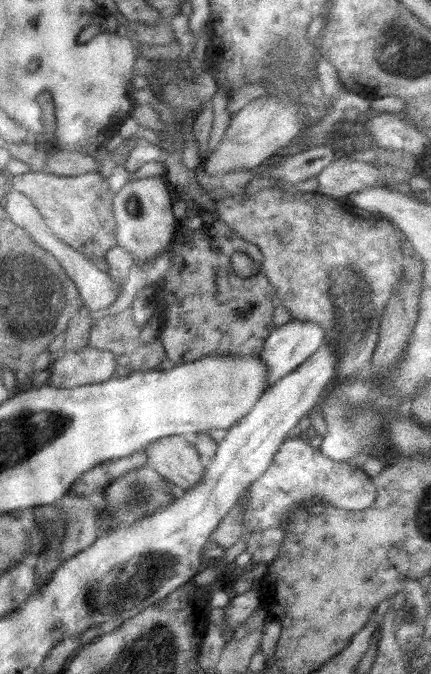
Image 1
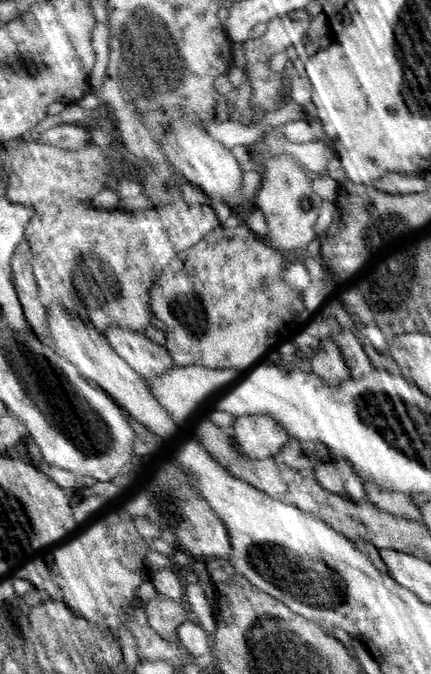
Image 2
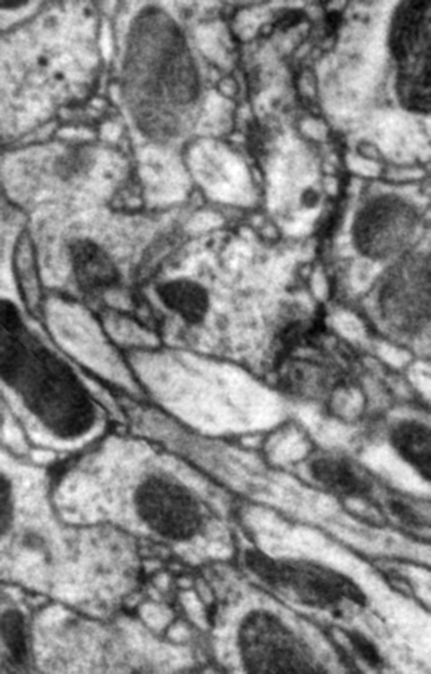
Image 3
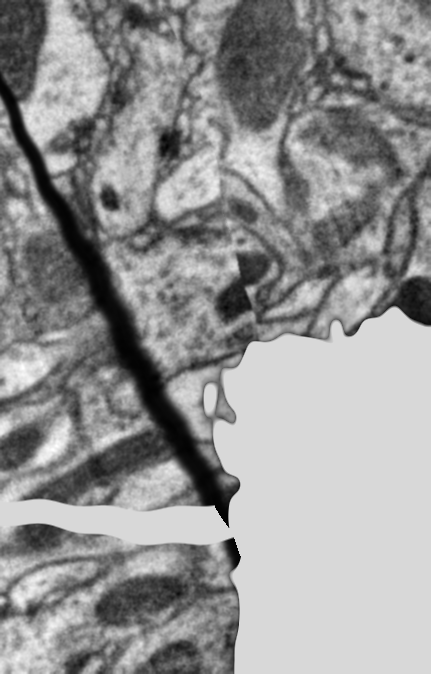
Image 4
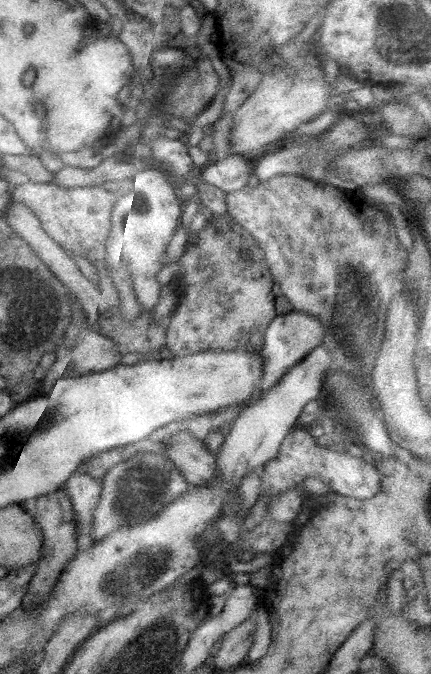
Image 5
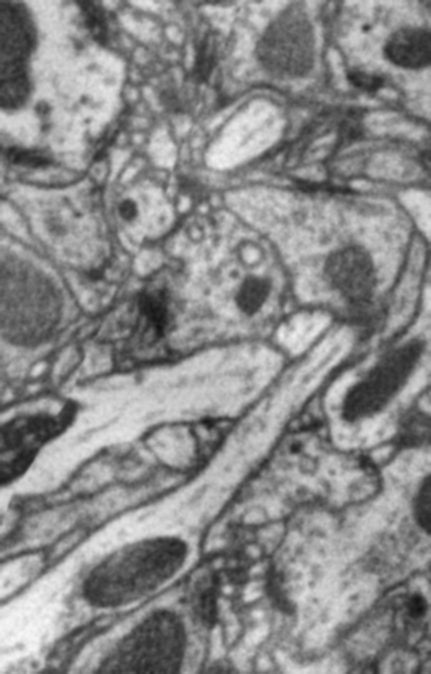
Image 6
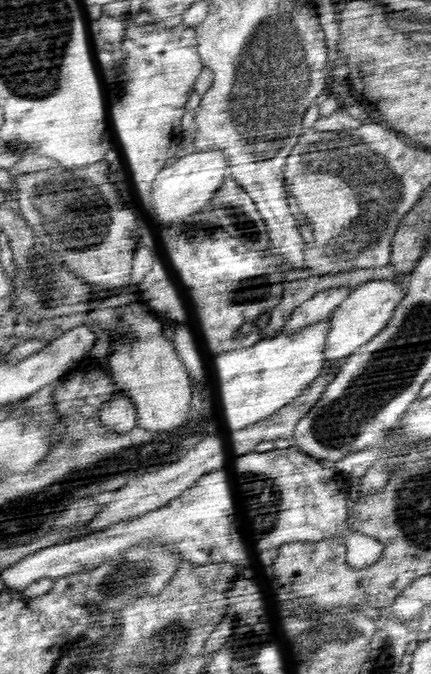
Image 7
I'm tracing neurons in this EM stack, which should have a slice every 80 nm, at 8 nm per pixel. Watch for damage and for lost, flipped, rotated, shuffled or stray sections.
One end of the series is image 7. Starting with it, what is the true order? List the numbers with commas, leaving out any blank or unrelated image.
7, 4, 3, 2, 6, 1, 5

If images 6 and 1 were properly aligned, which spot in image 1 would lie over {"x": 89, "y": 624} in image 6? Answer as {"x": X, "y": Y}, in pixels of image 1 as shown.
{"x": 85, "y": 634}

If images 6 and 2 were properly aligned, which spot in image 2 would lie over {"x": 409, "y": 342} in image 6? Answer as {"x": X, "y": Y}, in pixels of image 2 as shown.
{"x": 31, "y": 361}

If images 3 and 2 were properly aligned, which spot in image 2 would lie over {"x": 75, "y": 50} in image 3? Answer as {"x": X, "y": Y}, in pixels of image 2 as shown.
{"x": 68, "y": 47}

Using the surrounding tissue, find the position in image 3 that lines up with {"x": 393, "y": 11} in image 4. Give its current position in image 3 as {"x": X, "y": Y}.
{"x": 35, "y": 44}

